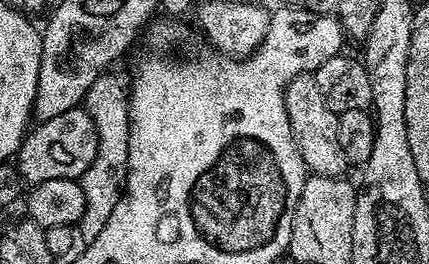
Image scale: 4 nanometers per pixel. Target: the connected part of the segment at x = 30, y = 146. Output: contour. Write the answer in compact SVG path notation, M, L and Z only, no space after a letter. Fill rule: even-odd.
M82 106L69 109L69 113L61 113L58 117L49 117L49 121L32 126L23 137L23 143L17 152L17 160L19 159L17 170L20 180L24 184L34 185L41 181L53 181L57 177L79 179L85 173L85 169L89 169L89 165L93 165L98 148L99 138L97 137L95 122L91 114Z

